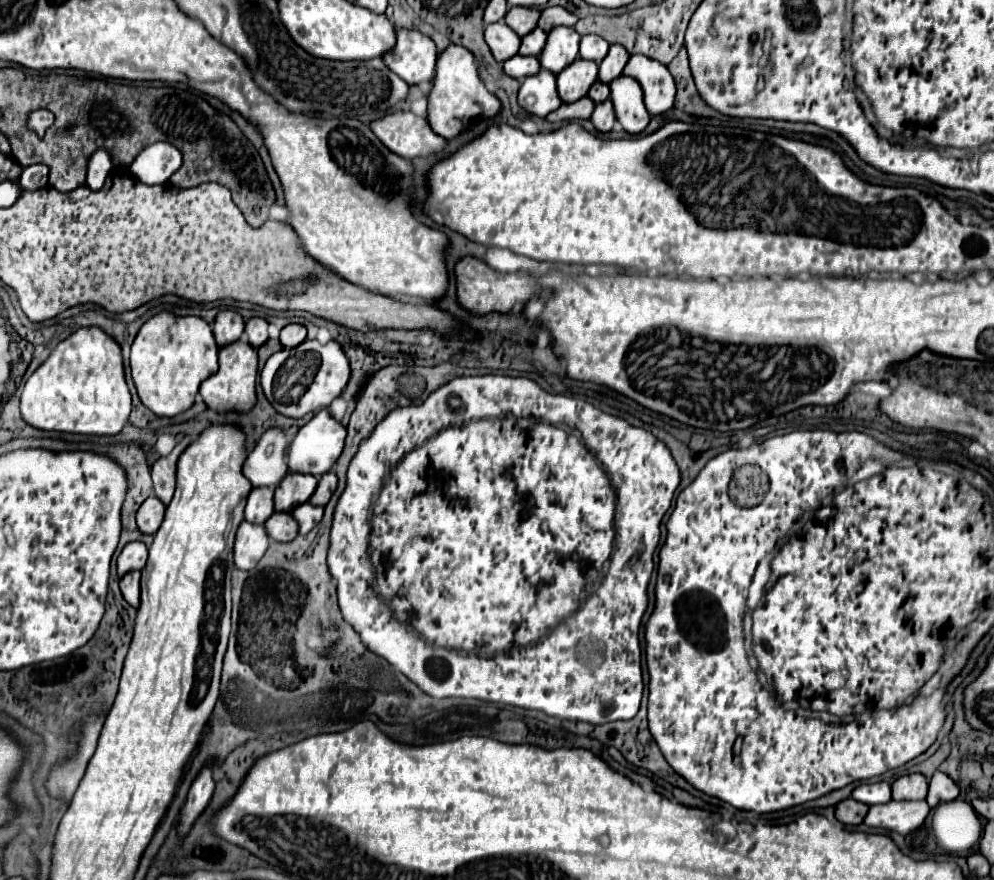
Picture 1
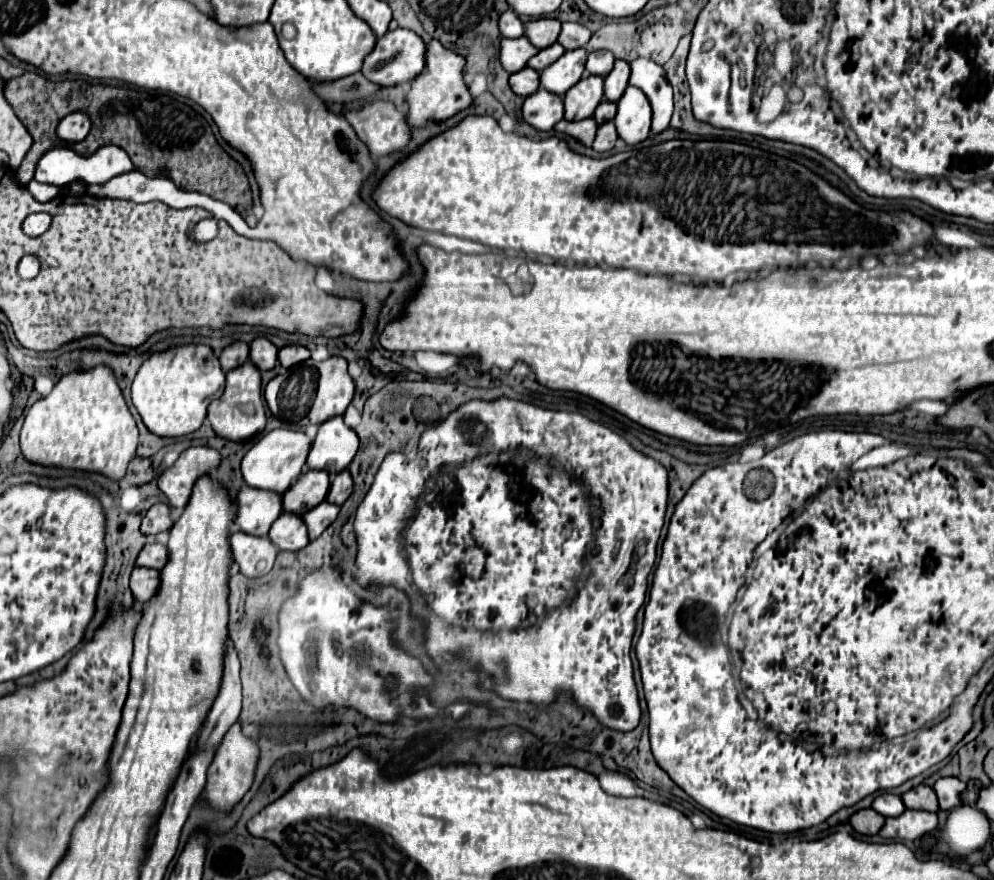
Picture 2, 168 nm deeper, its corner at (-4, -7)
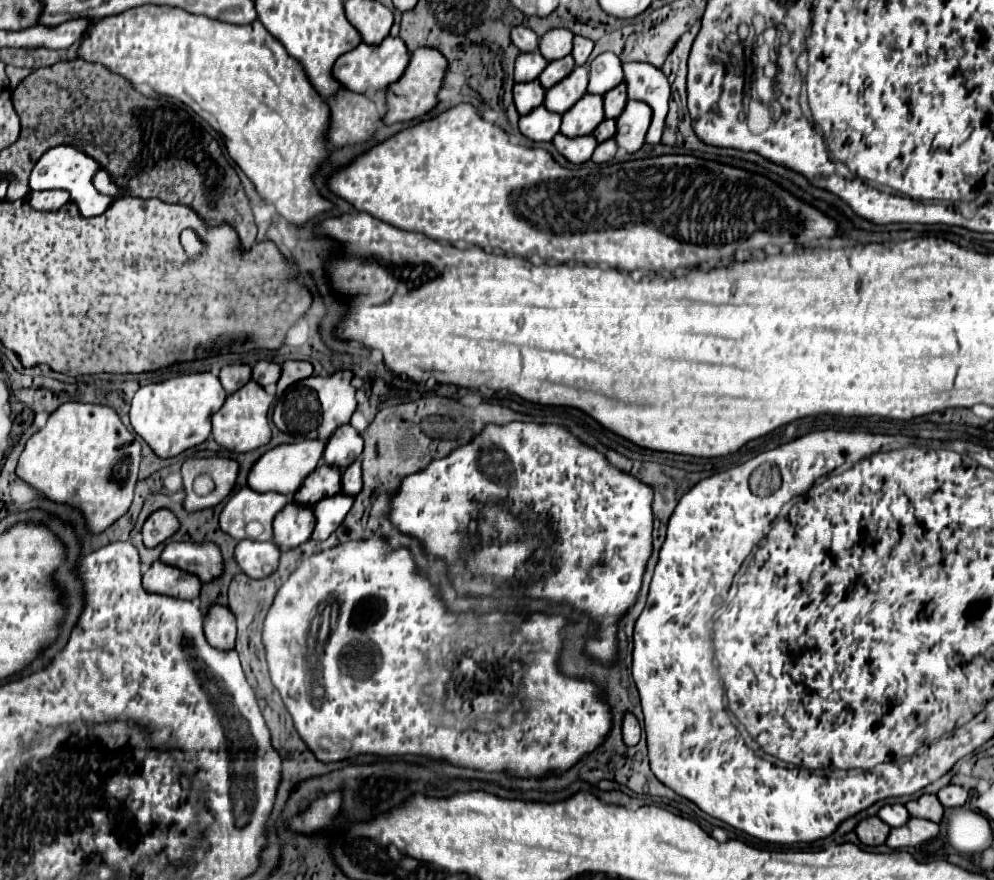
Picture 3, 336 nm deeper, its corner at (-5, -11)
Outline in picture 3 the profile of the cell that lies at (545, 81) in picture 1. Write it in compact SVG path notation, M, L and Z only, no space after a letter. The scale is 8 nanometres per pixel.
M545 106L535 108L531 114L521 116L519 120L521 134L533 142L551 142L553 136L559 132L559 126L561 126L561 116L549 112Z

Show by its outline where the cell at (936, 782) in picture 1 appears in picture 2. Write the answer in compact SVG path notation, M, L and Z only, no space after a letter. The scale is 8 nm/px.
M940 778L934 784L934 790L938 794L940 810L952 810L960 806L960 794L966 788L966 784L958 778Z

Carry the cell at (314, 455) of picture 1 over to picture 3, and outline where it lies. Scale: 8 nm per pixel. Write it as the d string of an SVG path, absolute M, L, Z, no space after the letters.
M341 426L339 430L335 430L335 434L331 436L331 440L327 442L323 460L327 464L339 466L341 470L345 470L351 462L357 460L357 456L363 452L363 438L359 436L359 432L353 426Z

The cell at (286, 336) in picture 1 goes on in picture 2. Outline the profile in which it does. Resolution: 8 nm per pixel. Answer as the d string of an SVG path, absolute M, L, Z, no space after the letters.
M284 346L278 352L278 360L284 368L290 368L298 362L304 362L306 358L310 358L310 350L306 346Z

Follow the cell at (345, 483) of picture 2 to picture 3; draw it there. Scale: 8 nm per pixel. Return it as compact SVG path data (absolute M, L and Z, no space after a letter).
M355 460L343 472L343 492L355 496L359 494L359 490L361 490L361 460Z

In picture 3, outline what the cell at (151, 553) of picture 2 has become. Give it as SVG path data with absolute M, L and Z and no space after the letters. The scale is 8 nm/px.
M169 542L161 562L179 566L201 582L211 582L223 574L223 556L215 542Z

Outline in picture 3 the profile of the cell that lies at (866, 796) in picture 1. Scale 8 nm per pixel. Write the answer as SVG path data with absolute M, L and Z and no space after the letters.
M893 804L893 806L883 806L881 810L879 810L879 814L877 814L883 822L887 822L891 828L899 828L899 826L903 826L911 816L909 816L909 812L907 812L907 808L903 806L903 804Z

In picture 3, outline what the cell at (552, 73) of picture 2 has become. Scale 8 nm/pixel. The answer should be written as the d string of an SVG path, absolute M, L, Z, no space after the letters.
M577 66L571 72L571 76L555 84L553 90L547 90L545 108L557 114L565 114L585 92L587 92L587 70L583 66Z

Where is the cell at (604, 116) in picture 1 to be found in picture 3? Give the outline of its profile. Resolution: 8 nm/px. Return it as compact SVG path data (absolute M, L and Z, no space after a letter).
M611 138L611 140L607 140L607 142L603 142L603 144L599 144L599 146L595 148L591 160L597 162L597 164L609 162L609 160L615 156L615 152L617 152L617 144L615 144L615 140Z

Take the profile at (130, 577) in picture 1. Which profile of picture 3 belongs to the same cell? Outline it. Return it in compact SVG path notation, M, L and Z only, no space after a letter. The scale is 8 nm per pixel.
M157 560L143 574L143 588L147 592L167 594L173 598L183 598L183 600L193 600L201 592L201 582L199 582L199 578L185 574L181 568L169 566L169 564Z

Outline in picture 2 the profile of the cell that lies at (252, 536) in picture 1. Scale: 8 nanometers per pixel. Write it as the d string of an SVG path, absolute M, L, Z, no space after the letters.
M236 532L230 538L234 562L240 566L240 572L248 578L258 578L268 574L276 558L276 546L268 538L252 536L246 532Z

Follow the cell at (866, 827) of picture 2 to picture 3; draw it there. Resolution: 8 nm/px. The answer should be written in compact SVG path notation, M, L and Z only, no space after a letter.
M873 816L873 818L861 820L859 826L855 828L855 832L857 832L857 838L865 846L881 846L881 844L885 844L891 828L883 820L879 820L877 816Z

